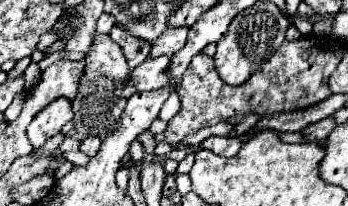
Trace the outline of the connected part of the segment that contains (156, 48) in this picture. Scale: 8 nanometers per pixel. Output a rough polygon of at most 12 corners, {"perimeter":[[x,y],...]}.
{"perimeter":[[168,28],[152,44],[150,58],[178,52],[188,28]]}

